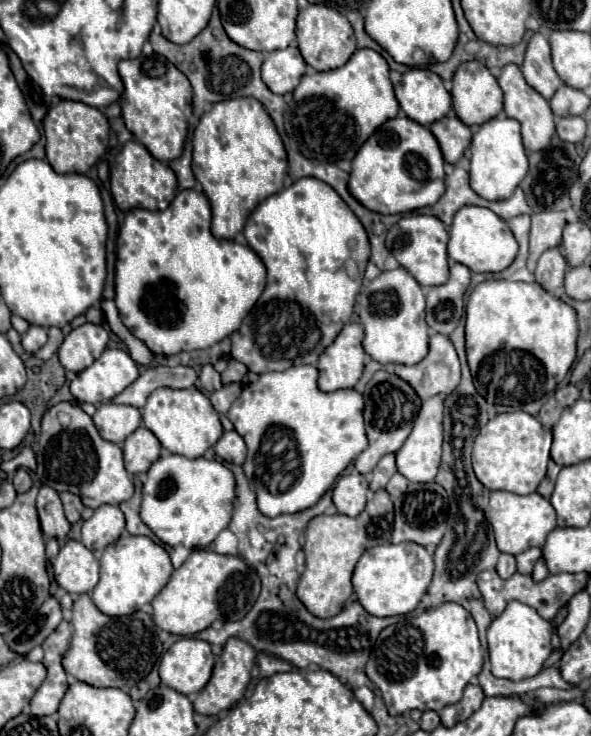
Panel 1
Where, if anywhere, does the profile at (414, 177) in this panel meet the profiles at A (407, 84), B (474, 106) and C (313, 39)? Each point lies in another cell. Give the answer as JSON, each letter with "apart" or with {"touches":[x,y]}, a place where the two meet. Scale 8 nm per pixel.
{"A":{"touches":[414,120]},"B":"apart","C":"apart"}

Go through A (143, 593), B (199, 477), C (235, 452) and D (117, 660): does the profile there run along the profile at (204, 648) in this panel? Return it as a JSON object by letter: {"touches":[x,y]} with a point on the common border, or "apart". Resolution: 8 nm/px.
{"A":"apart","B":"apart","C":"apart","D":{"touches":[162,654]}}

